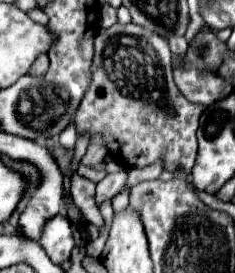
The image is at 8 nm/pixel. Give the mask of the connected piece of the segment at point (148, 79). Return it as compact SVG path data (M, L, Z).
M115 23L107 29L99 27L93 45L91 85L75 113L77 133L103 133L109 153L123 165L147 167L161 161L165 171L183 171L189 177L197 157L195 131L205 107L185 101L179 93L171 75L173 55L167 39L137 23Z

